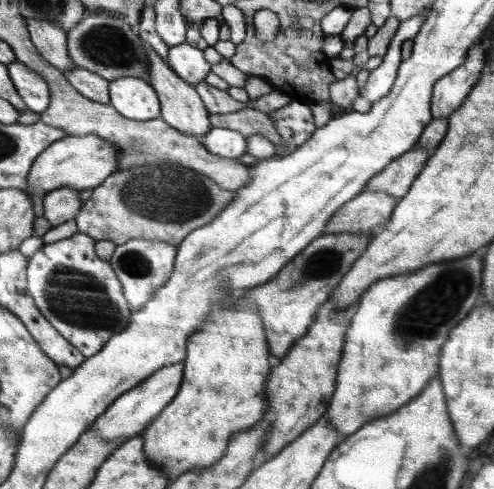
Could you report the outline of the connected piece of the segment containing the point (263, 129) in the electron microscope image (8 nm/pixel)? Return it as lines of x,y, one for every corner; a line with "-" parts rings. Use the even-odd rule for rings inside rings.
244,108
233,113
211,114
209,120
212,127
221,127
240,132
245,138
259,135
271,141
275,148
281,146
281,137
275,125
269,121
267,114
257,109

